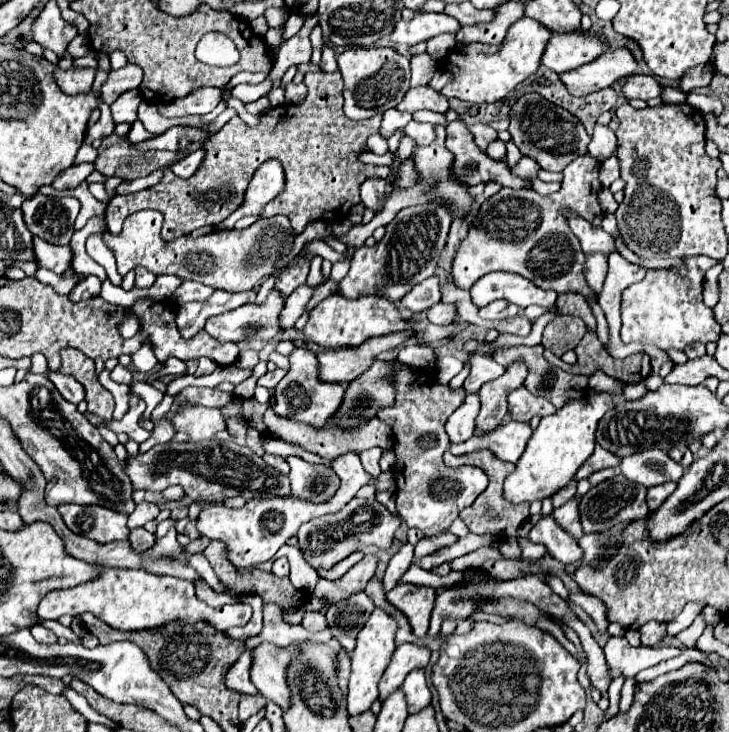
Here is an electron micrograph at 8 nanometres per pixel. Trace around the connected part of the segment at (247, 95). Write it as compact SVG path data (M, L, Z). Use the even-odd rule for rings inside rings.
M266 78L260 84L239 84L230 92L232 97L240 99L243 103L256 101L266 95L271 89L271 80Z

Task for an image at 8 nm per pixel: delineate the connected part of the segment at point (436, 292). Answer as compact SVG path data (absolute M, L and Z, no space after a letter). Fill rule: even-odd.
M432 276L424 282L420 282L418 286L414 286L404 298L402 304L410 310L410 312L422 312L428 310L430 306L440 302L440 278Z

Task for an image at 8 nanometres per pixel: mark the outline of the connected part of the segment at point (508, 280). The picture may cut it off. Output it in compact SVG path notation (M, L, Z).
M492 272L484 274L472 288L470 288L472 302L482 308L494 300L508 300L524 310L530 304L550 306L556 302L554 290L542 290L528 278L522 278L512 272Z

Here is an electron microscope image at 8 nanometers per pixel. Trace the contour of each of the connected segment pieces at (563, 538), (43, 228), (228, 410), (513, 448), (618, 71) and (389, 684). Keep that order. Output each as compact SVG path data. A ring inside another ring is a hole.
M544 516L538 520L538 524L530 530L528 536L532 542L540 542L548 548L548 554L552 558L556 558L562 564L572 564L578 562L584 552L582 548L576 544L576 538L566 534L564 530L560 530L560 526L556 524L554 516Z
M36 194L22 204L22 216L28 230L50 244L70 244L78 212L80 202L70 196L56 198Z
M234 398L228 406L222 408L222 416L226 420L232 440L242 446L248 446L258 456L264 454L262 442L272 438L262 422L262 414L266 408L268 404L260 404L254 398Z
M506 418L502 422L502 426L498 426L490 434L474 436L462 444L452 444L450 452L454 456L462 456L462 454L470 454L474 450L490 450L498 460L516 464L526 448L530 434L532 434L532 430L526 422L516 422L516 420Z
M618 48L616 52L606 50L594 62L586 66L578 66L576 70L568 70L560 74L562 84L568 88L572 96L588 96L596 90L608 88L612 82L628 78L634 74L636 62L628 48Z
M402 644L396 648L384 676L380 678L380 684L378 684L378 690L380 690L380 696L378 700L384 702L384 698L388 698L394 690L398 690L404 682L404 678L416 670L416 668L426 668L430 660L430 650L428 648L420 648L416 644Z

